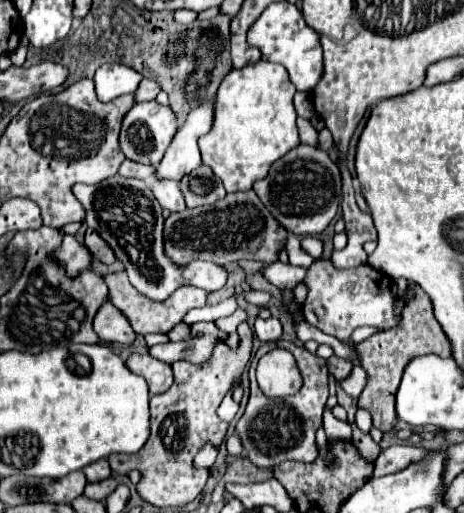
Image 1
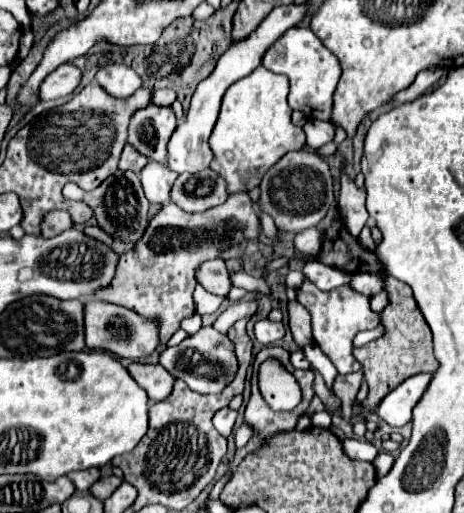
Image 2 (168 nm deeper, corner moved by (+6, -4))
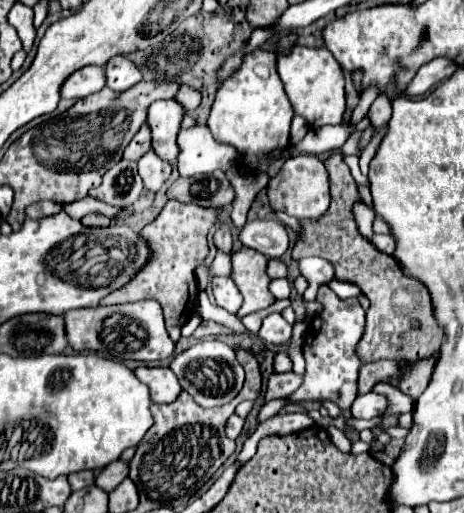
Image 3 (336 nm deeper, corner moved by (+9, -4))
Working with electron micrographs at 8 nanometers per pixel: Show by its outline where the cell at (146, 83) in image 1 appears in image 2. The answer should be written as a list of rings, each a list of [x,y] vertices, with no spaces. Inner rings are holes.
[[[155,89],[153,91],[155,105],[171,105],[175,99],[177,99],[177,93],[173,89]]]

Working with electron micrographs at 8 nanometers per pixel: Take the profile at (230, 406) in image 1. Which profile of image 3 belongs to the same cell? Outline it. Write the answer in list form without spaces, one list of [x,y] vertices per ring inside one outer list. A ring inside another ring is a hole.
[[[232,415],[232,417],[226,421],[226,435],[228,435],[230,439],[236,439],[236,437],[240,435],[240,431],[242,431],[242,425],[244,425],[244,419],[238,417],[238,415]]]

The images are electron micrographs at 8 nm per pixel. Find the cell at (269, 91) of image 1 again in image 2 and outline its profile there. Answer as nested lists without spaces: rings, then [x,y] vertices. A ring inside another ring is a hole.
[[[263,65],[245,79],[229,87],[223,97],[217,125],[211,133],[209,145],[215,153],[211,169],[217,169],[229,185],[229,193],[251,191],[285,153],[299,151],[305,145],[303,129],[291,123],[291,109],[287,105],[289,79],[281,77]]]

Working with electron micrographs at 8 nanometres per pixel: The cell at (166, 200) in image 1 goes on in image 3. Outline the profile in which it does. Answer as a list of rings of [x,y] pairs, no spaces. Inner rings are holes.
[[[148,151],[142,161],[138,161],[138,171],[140,171],[140,177],[144,181],[144,187],[152,193],[156,193],[164,181],[168,181],[170,173],[172,173],[172,165],[162,161],[156,153]]]

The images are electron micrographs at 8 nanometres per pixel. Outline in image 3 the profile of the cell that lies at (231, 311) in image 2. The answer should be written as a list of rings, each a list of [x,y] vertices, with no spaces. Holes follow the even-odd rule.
[[[240,247],[232,253],[232,279],[244,297],[238,311],[240,319],[248,313],[266,309],[276,301],[268,291],[270,277],[264,273],[266,261],[268,259],[262,253],[248,247]]]

